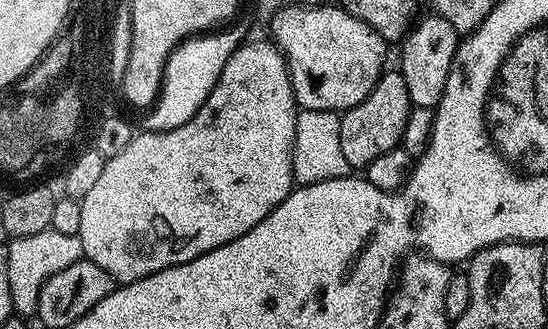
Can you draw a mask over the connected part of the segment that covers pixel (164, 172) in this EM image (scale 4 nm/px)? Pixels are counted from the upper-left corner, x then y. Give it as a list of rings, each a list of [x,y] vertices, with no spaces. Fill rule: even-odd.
[[[253,38],[240,44],[228,58],[214,88],[207,94],[206,100],[189,121],[166,132],[138,131],[133,140],[127,142],[127,147],[120,154],[106,159],[103,174],[99,174],[95,186],[91,186],[91,190],[87,190],[87,194],[80,197],[83,219],[79,221],[77,235],[81,237],[81,250],[84,259],[95,262],[95,266],[99,266],[99,270],[107,270],[107,274],[111,274],[111,278],[118,285],[130,284],[139,278],[147,278],[159,270],[186,264],[227,242],[235,242],[235,238],[239,238],[243,234],[247,234],[247,230],[259,226],[259,222],[263,222],[263,218],[267,218],[267,214],[271,214],[271,210],[275,210],[275,206],[279,206],[279,202],[283,202],[283,198],[287,198],[293,191],[295,187],[293,143],[295,142],[295,122],[299,105],[293,96],[289,67],[284,54],[276,44],[268,39],[265,40]]]

